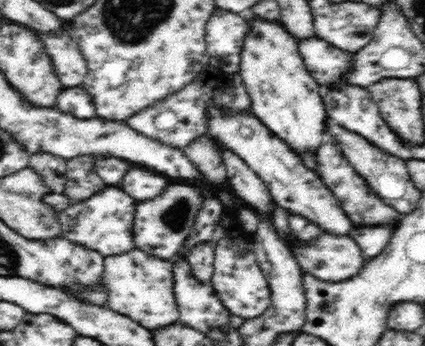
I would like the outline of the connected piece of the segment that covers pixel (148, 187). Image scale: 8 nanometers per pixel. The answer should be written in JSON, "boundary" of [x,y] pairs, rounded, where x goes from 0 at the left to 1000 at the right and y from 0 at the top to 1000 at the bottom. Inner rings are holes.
{"boundary":[[[306,488],[301,506],[292,506],[282,540],[311,564],[325,581],[344,581],[344,575],[362,575],[372,569],[391,540],[395,540],[395,517],[381,506],[367,506],[358,494],[339,494],[339,488]]]}

